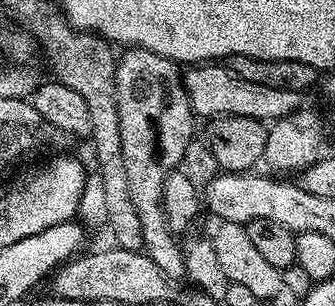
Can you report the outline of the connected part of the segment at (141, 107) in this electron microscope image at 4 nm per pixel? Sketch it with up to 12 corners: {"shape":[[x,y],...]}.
{"shape":[[114,64],[142,250],[172,281],[186,253],[162,194],[196,138],[179,64]]}

